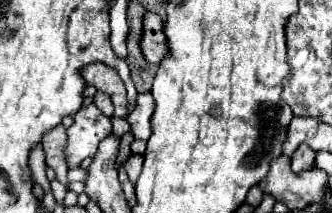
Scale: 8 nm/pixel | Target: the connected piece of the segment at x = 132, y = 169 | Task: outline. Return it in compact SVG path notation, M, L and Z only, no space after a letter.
M130 155L130 159L128 159L126 165L124 165L124 169L126 169L126 173L128 173L128 179L130 179L132 183L138 179L138 175L140 175L140 171L142 171L142 161L144 161L142 155Z

